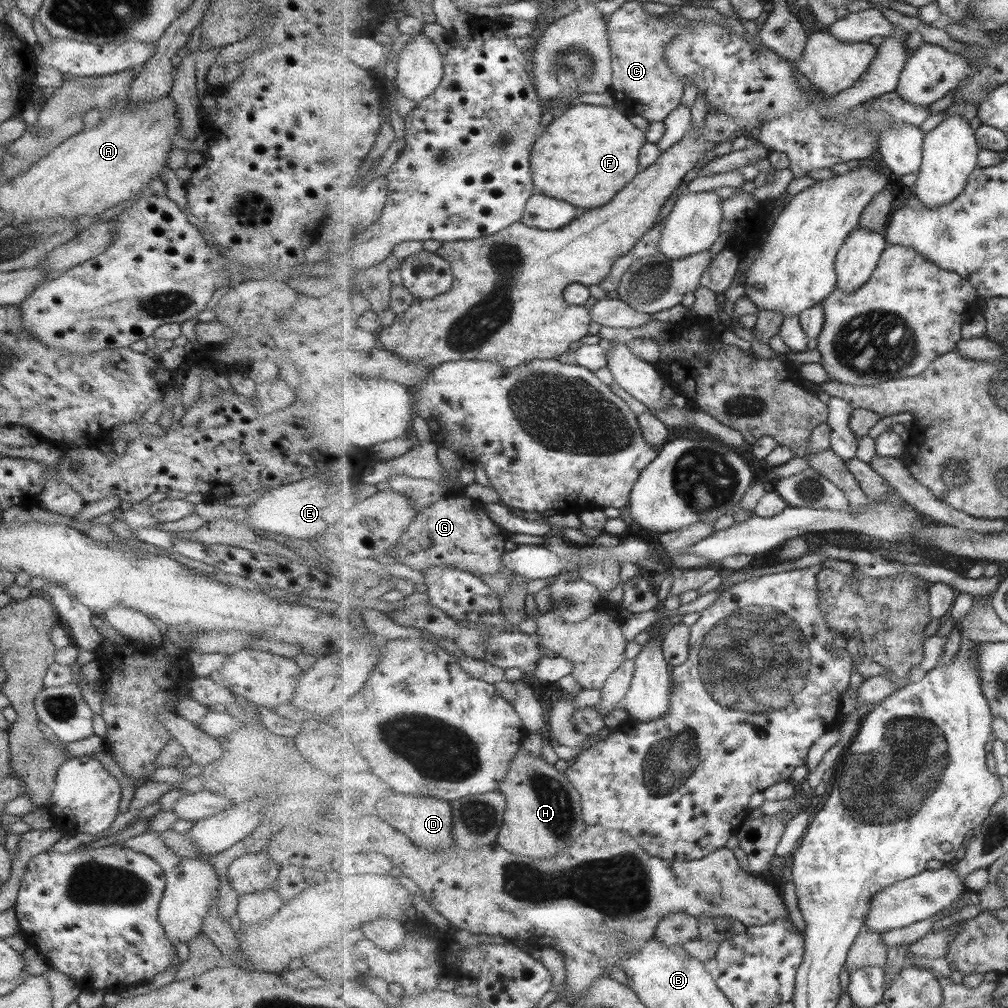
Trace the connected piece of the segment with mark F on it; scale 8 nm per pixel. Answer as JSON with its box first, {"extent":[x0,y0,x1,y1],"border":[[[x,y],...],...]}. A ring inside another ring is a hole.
{"extent":[532,103,649,208],"border":[[[579,103],[544,129],[532,151],[533,178],[539,192],[562,196],[580,208],[610,205],[622,188],[630,186],[643,169],[641,153],[649,143],[647,132],[616,107]]]}

